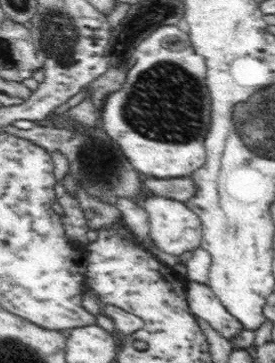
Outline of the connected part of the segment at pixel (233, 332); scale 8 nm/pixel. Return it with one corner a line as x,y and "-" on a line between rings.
188,279
186,287
191,313
209,323
222,337
234,340
243,330
240,320
224,308
208,285

